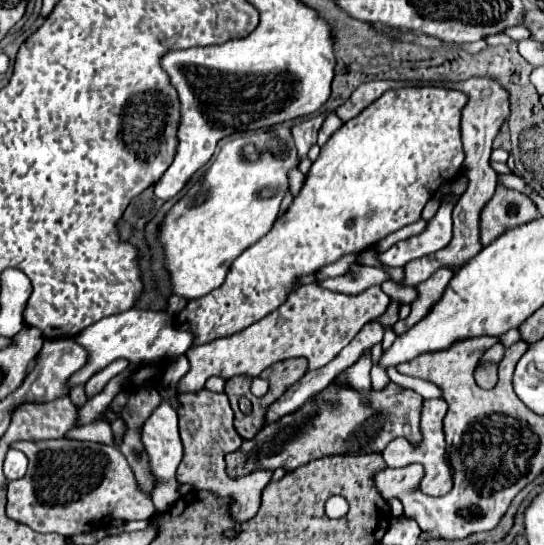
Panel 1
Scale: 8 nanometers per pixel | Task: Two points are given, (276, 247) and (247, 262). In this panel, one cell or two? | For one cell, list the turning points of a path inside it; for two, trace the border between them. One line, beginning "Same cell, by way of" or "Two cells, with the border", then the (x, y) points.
Same cell, by way of (263, 256)

